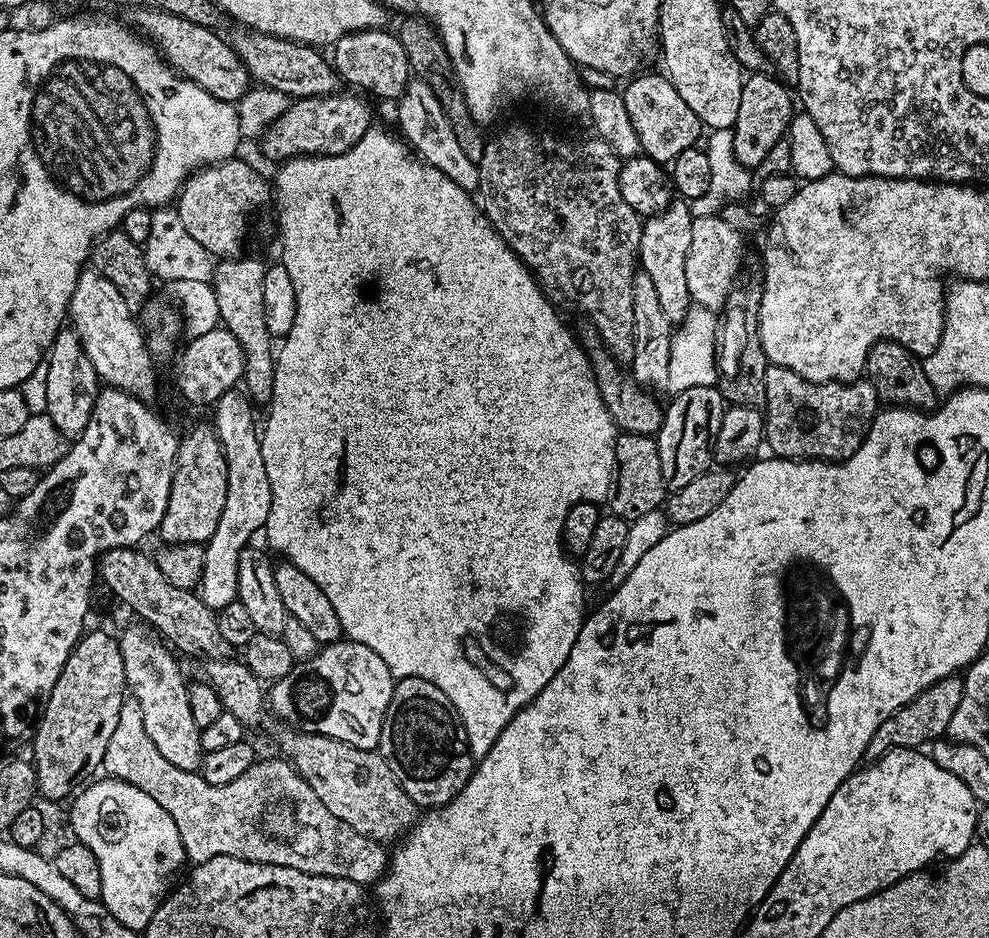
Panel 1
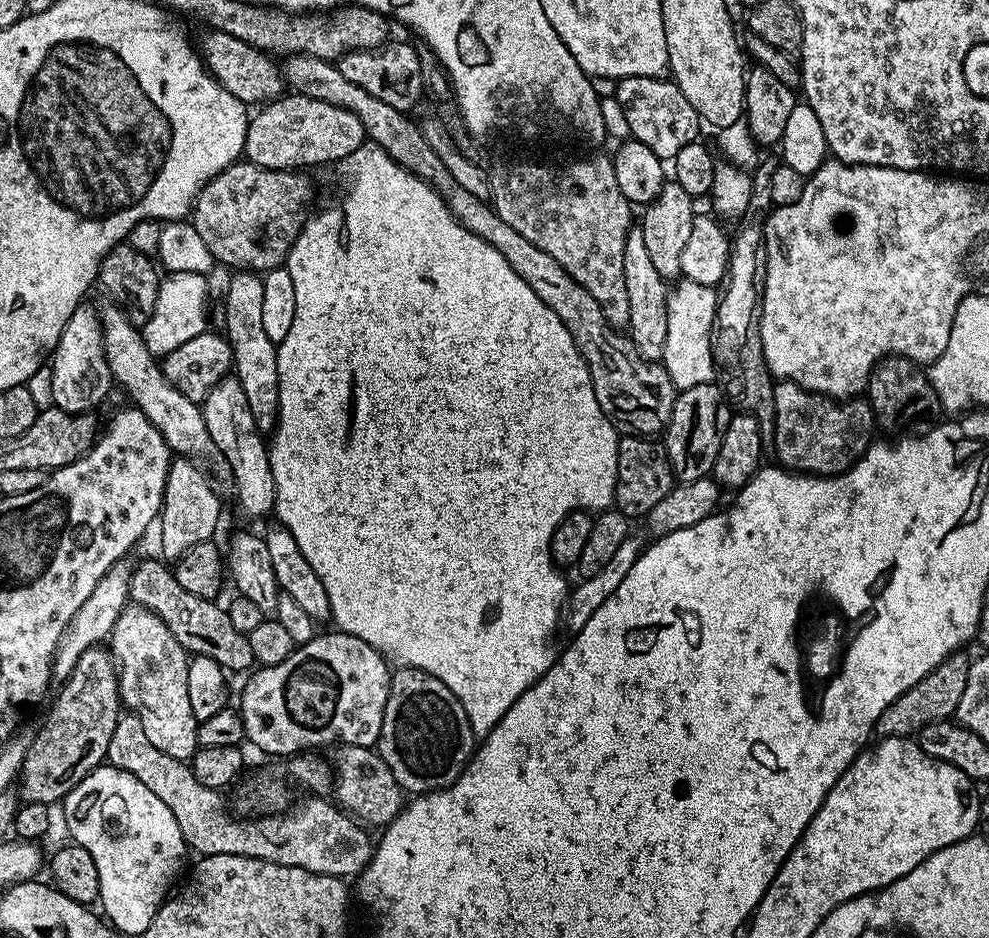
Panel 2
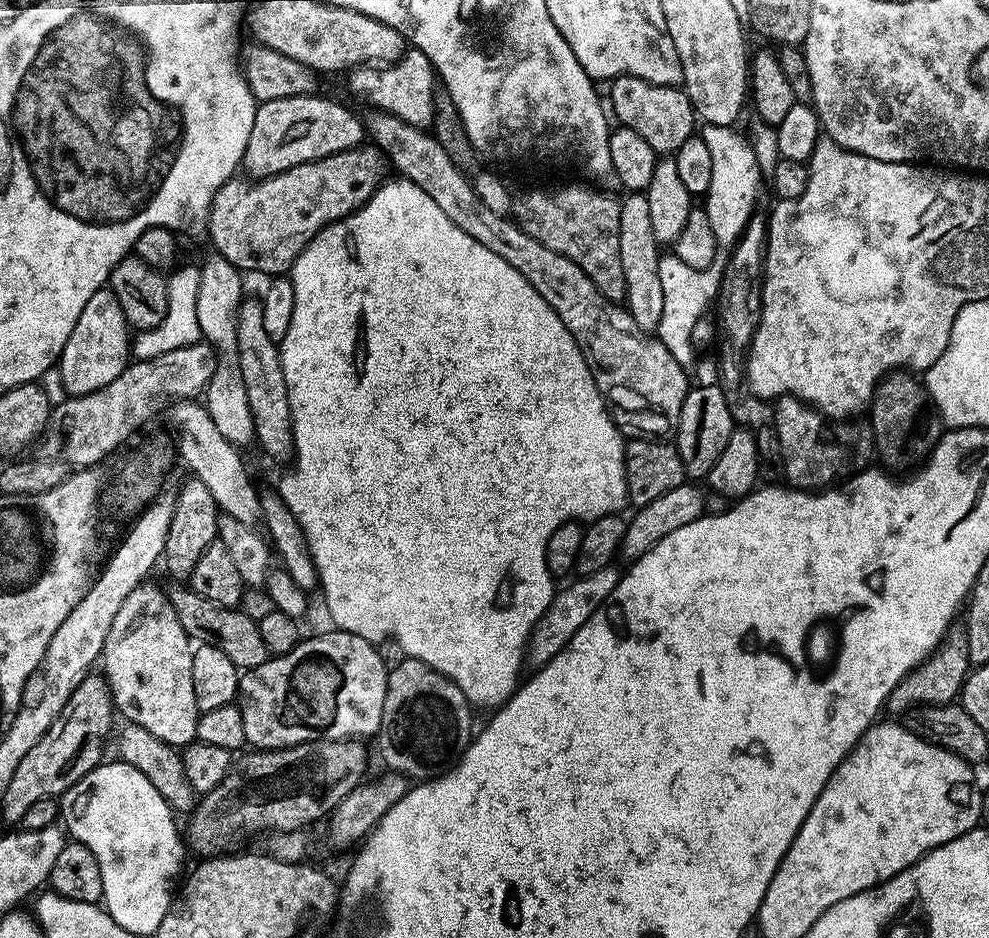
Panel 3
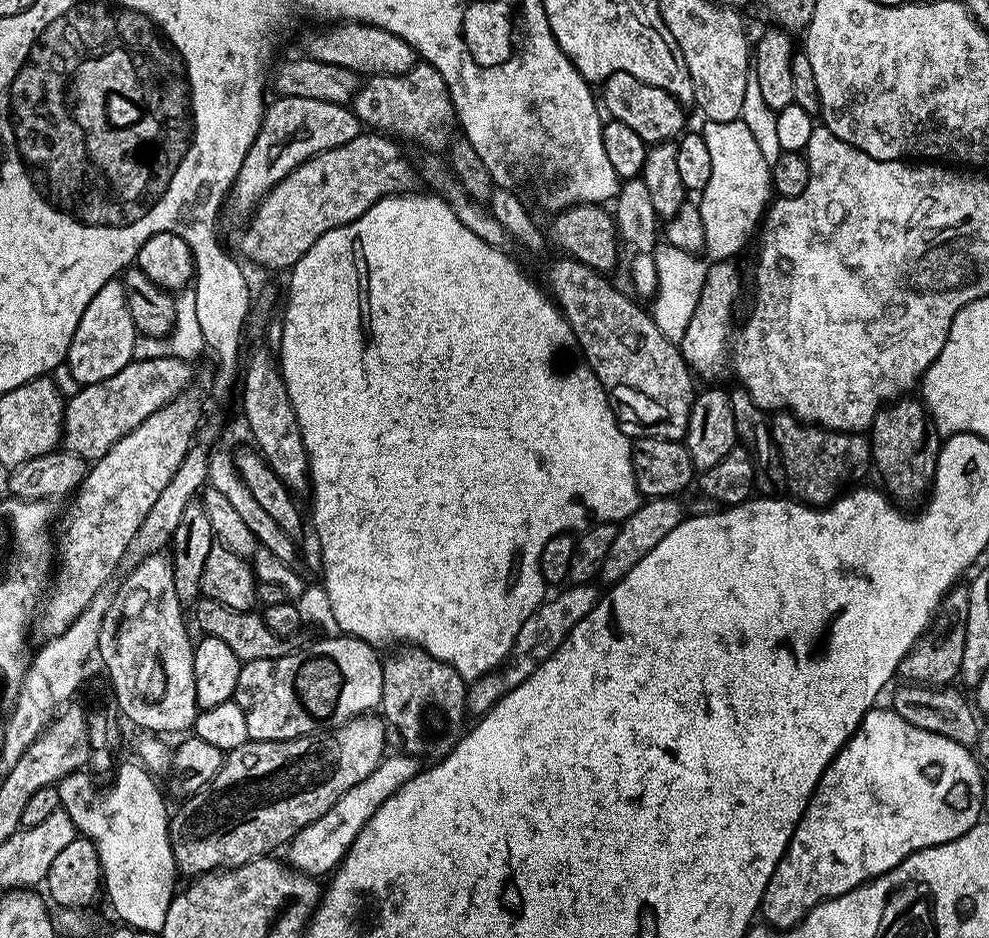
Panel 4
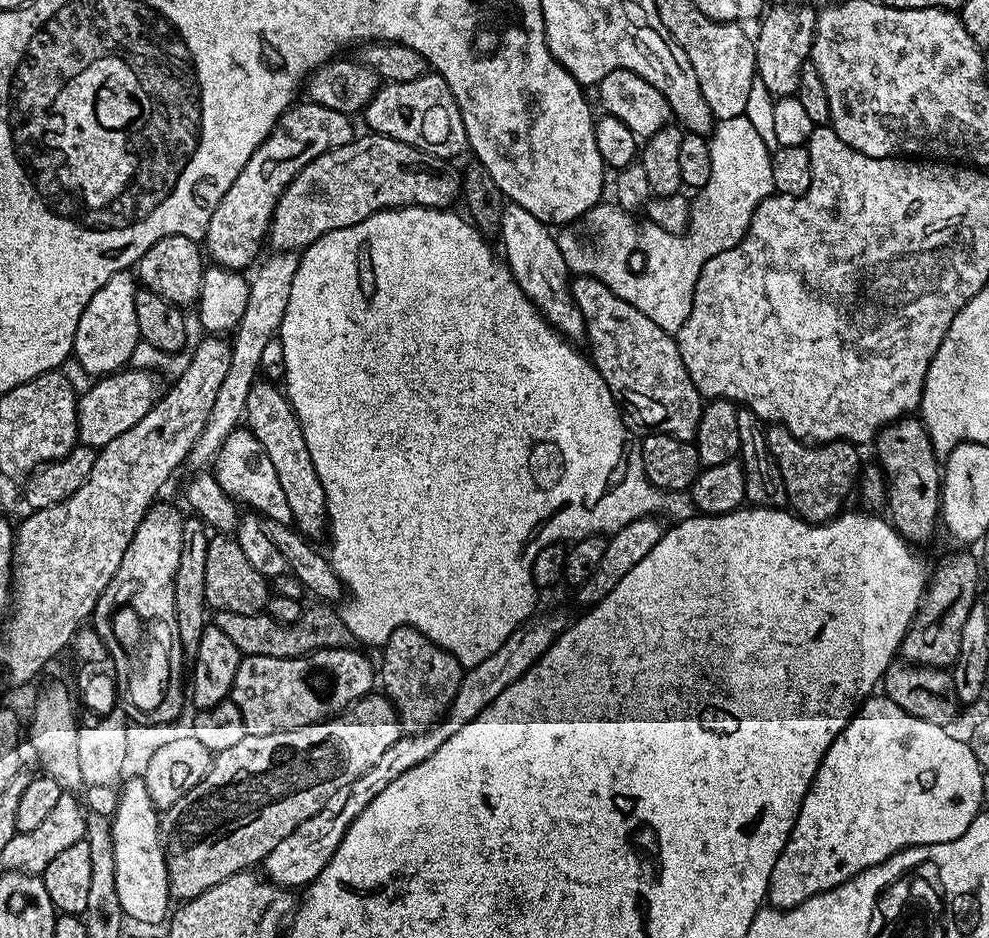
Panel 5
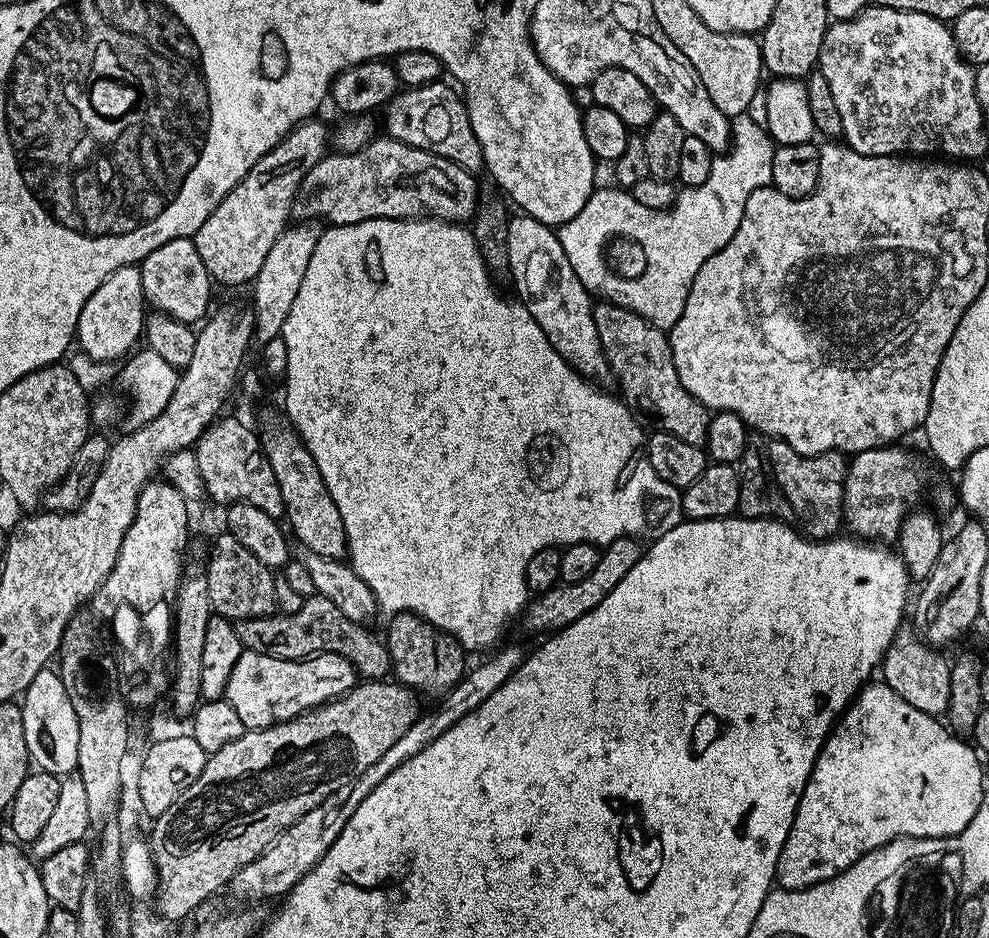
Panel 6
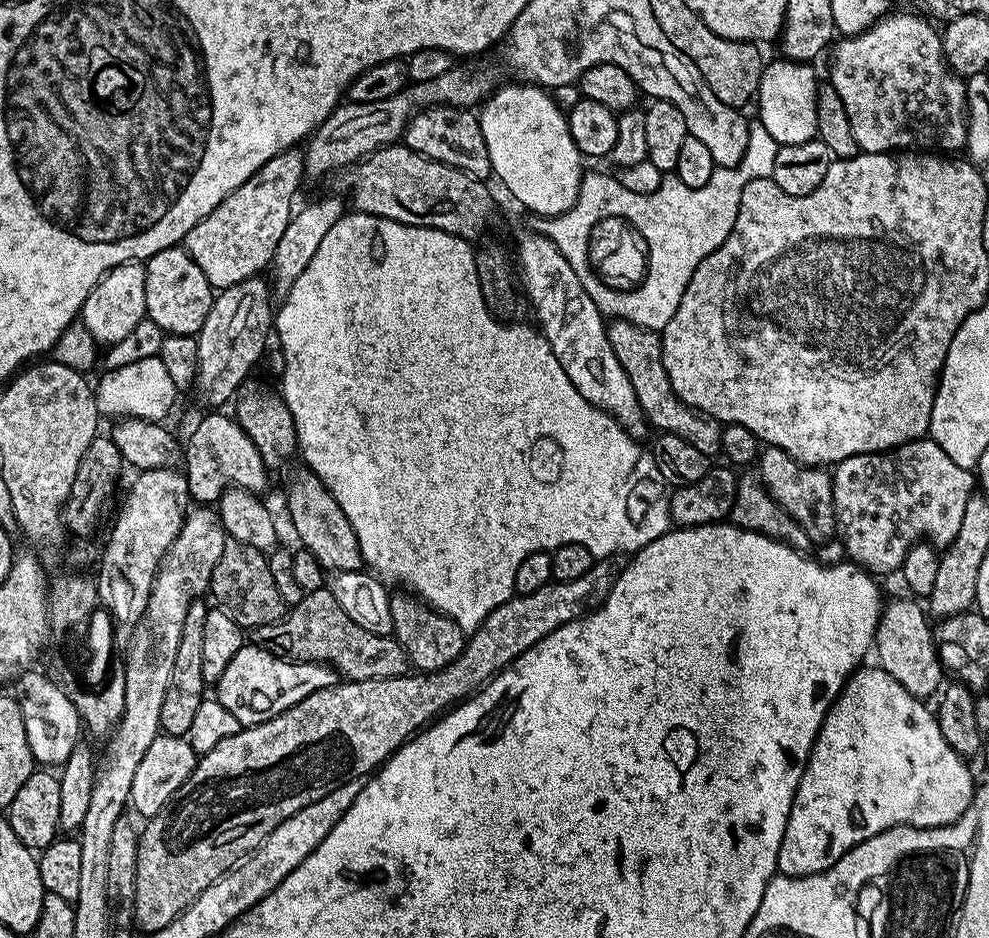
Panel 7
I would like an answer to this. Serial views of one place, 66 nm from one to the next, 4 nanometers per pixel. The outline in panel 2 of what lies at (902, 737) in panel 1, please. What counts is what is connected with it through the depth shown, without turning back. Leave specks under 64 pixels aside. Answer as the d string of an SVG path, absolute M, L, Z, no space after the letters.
M961 650L947 656L937 668L926 674L926 678L922 678L922 682L918 682L897 700L890 702L890 706L886 706L886 710L882 710L878 718L874 729L875 735L880 738L912 738L926 726L951 721L958 710L958 702L962 702L962 694L966 691L966 678L970 678L972 660L966 653L967 651Z

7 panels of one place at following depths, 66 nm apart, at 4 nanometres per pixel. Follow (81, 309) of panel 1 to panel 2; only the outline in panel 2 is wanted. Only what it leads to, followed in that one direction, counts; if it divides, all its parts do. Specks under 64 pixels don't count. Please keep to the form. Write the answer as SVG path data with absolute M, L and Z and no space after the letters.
M112 306L108 313L103 313L104 354L112 371L113 381L120 384L133 396L135 407L150 418L152 425L159 430L177 457L188 457L197 462L204 462L214 443L210 430L206 426L204 409L197 401L186 398L164 377L161 365L148 353L143 335L131 323L119 307Z

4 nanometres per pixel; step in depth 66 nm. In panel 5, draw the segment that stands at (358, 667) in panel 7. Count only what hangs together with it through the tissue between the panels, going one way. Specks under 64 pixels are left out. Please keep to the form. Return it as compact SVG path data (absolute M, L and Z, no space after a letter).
M332 606L305 607L300 613L298 622L279 624L267 614L234 614L233 612L216 612L214 626L222 630L238 646L244 656L273 656L274 658L290 658L291 656L307 656L320 648L347 648L353 643L346 622L339 611Z

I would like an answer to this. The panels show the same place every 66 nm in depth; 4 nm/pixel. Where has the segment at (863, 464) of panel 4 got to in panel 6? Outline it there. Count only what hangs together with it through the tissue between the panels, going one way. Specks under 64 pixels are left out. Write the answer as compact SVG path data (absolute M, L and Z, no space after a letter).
M775 438L767 441L766 459L772 477L790 502L793 513L808 519L809 537L827 540L835 537L842 528L844 518L844 476L848 473L848 460L842 452L823 452L817 456L803 456L784 440Z

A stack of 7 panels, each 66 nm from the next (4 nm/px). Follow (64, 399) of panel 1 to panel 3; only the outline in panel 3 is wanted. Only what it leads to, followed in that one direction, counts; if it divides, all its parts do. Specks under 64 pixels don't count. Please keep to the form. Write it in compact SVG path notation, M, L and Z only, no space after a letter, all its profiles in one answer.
M105 286L96 291L90 302L86 302L86 310L82 310L82 318L78 318L78 326L74 326L60 355L58 367L67 395L86 396L99 390L114 382L129 363L130 327L118 298L110 287Z

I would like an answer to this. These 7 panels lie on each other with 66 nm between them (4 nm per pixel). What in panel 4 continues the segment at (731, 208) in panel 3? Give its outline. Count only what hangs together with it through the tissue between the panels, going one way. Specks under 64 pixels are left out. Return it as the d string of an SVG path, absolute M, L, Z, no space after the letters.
M741 118L725 124L712 124L710 128L710 182L706 182L703 192L699 193L698 203L704 227L704 248L716 262L731 261L736 258L732 256L747 246L752 231L754 236L774 196L769 157L764 157L760 140L746 120Z

